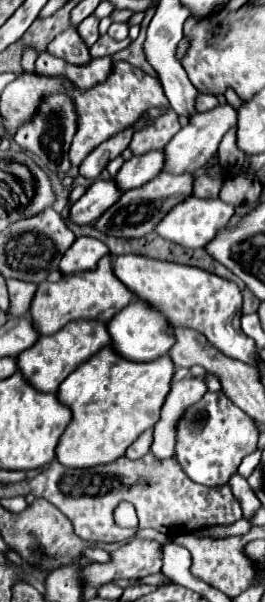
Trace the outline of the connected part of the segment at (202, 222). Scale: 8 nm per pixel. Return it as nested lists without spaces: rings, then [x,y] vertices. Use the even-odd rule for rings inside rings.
[[[188,197],[182,203],[178,203],[174,209],[170,209],[160,223],[156,225],[156,233],[162,235],[168,241],[174,241],[186,249],[202,249],[218,231],[218,227],[224,227],[230,217],[234,215],[234,207],[220,201],[220,199],[198,199],[198,197]]]

